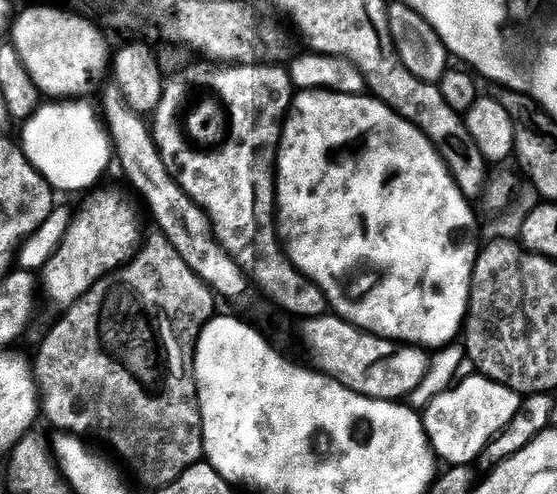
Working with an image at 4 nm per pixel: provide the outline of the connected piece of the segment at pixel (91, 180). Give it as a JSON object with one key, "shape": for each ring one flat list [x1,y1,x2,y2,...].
{"shape":[[52,100,40,105,23,123,23,152,29,164,52,185,53,191,91,191,107,172,108,164,113,163,114,147,105,123,99,117,88,118,84,105,80,100]]}

